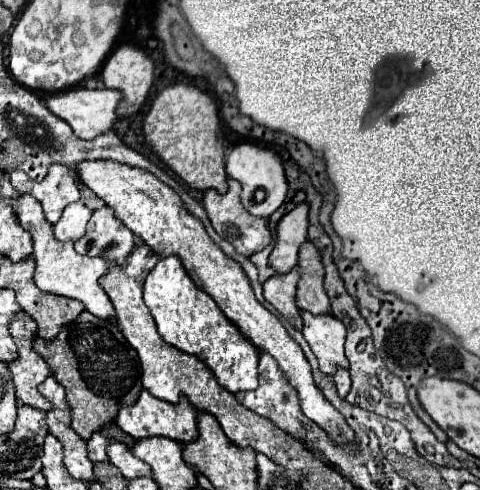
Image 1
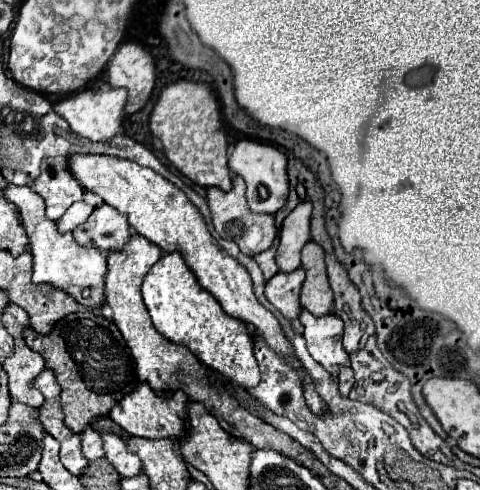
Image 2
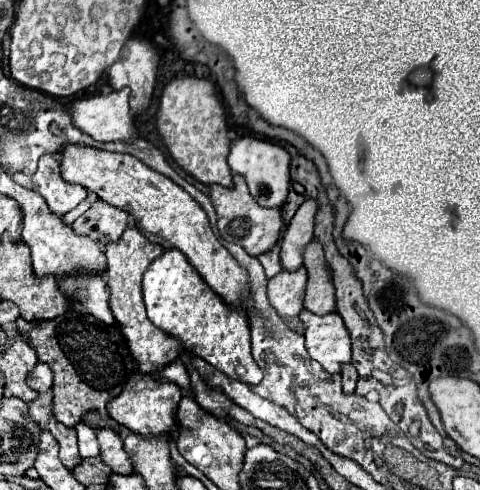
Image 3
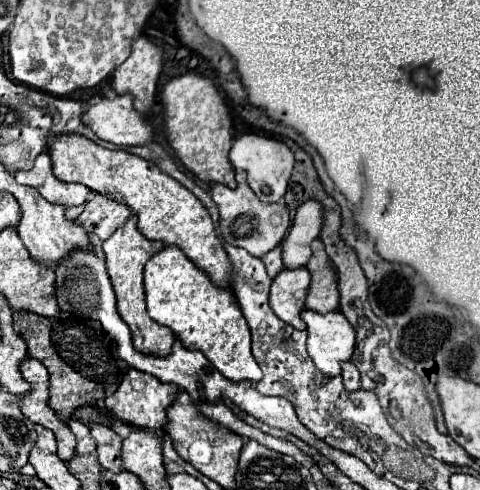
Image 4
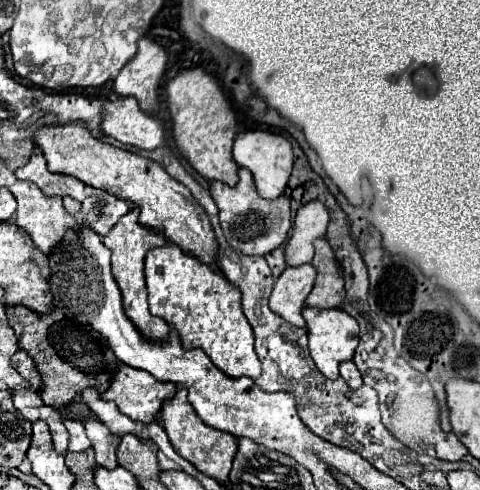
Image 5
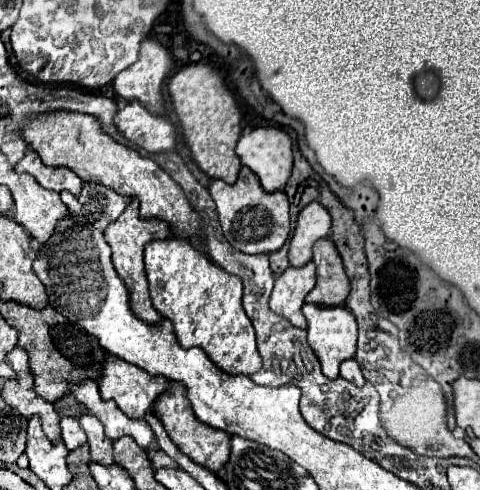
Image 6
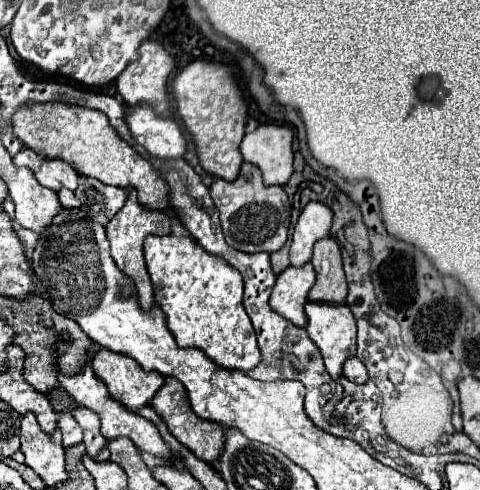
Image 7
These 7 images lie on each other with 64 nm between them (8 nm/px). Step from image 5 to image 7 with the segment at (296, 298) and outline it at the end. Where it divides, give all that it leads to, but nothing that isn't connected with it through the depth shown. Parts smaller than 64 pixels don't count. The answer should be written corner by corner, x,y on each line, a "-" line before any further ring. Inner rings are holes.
304,264
300,268
288,266
278,278
272,288
270,306
280,316
288,318
296,326
306,326
308,318
304,312
304,304
308,302
308,292
314,286
316,274
312,264

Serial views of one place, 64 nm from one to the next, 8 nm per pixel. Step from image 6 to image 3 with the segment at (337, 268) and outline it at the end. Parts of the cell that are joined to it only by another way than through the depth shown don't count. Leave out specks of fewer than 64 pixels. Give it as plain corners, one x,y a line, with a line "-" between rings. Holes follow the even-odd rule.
312,240
304,250
304,268
308,270
308,286
306,286
306,298
304,308
314,314
328,314
336,308
336,296
334,296
334,284
332,274
328,270
322,244
318,240

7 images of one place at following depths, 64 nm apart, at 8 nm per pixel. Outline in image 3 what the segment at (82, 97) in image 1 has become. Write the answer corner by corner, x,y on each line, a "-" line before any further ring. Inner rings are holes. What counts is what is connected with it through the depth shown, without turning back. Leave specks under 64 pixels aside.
128,88
106,94
90,96
70,104
76,128
90,134
100,142
128,142
138,138
134,116
128,106

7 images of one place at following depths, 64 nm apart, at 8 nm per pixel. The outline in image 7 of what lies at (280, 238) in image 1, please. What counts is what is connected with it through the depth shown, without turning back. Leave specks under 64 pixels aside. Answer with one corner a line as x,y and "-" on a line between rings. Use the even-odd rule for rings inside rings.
308,202
302,210
290,246
290,262
302,266
312,258
312,246
316,240
326,238
332,226
332,210
324,202

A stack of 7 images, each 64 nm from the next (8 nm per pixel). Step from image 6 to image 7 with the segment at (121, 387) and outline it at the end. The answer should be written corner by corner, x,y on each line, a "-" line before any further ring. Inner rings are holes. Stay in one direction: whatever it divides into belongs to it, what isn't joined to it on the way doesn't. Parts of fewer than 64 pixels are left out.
100,348
92,360
94,372
104,380
104,384
108,386
108,392
112,392
112,396
122,402
126,408
130,410
138,410
142,404
148,404
152,400
152,396
160,390
160,386
164,384
164,376
158,372
144,372
140,368
140,364
136,364
136,360
132,360
130,356
124,356
120,352
112,352
108,348

